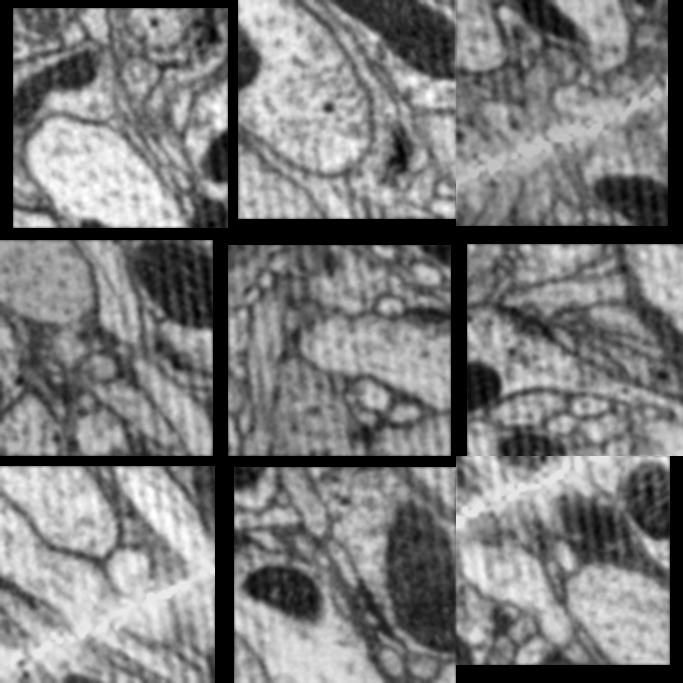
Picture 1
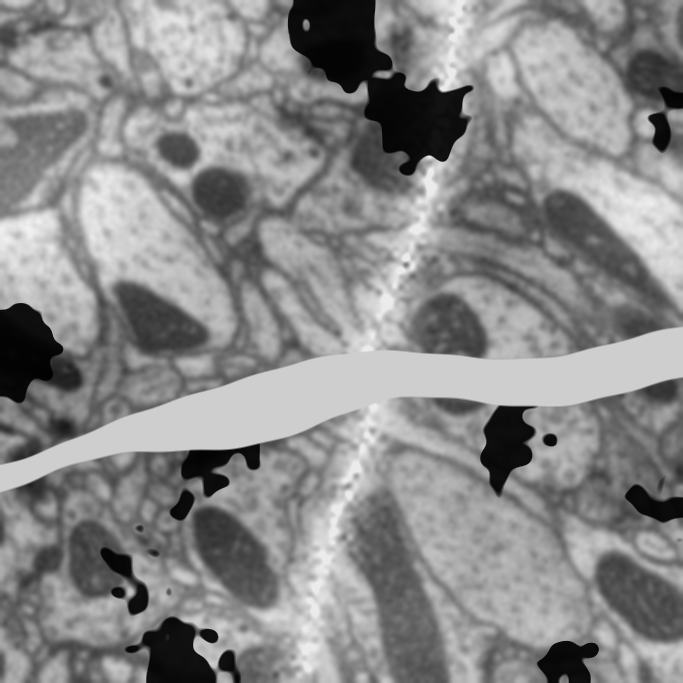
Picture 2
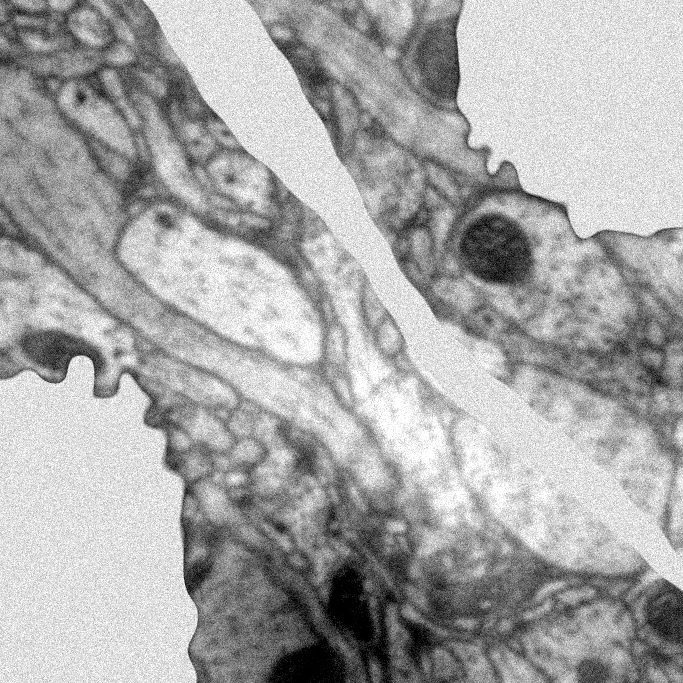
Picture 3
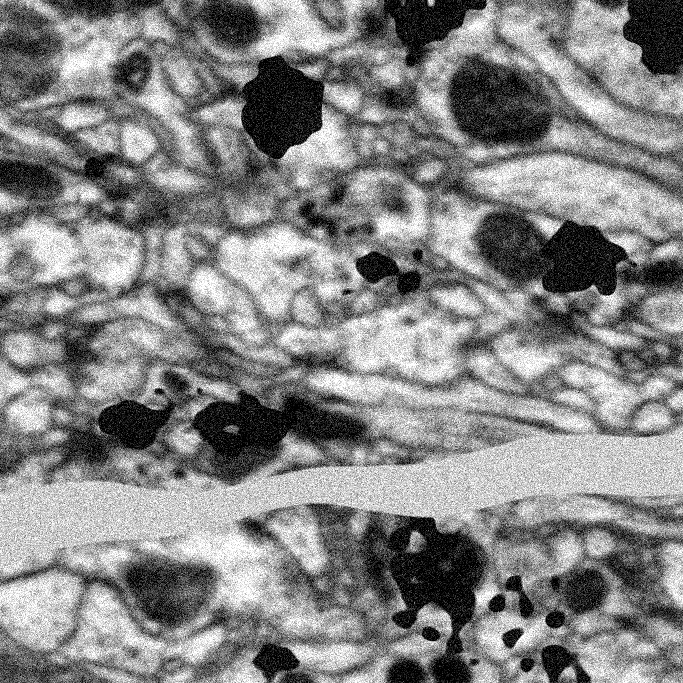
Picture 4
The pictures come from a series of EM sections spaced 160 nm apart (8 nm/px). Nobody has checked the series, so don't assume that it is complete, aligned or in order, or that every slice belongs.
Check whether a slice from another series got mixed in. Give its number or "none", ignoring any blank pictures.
4

